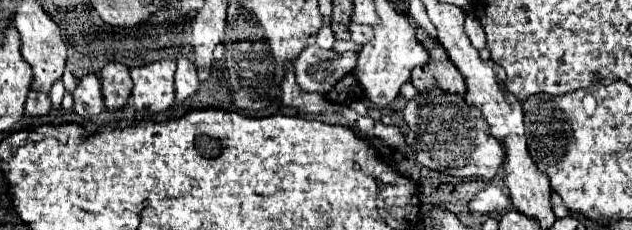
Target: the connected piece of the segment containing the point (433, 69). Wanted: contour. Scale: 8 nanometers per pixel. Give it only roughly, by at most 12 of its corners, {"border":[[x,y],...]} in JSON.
{"border":[[414,19],[416,39],[430,55],[426,65],[412,69],[418,91],[442,87],[464,97],[464,79]]}

